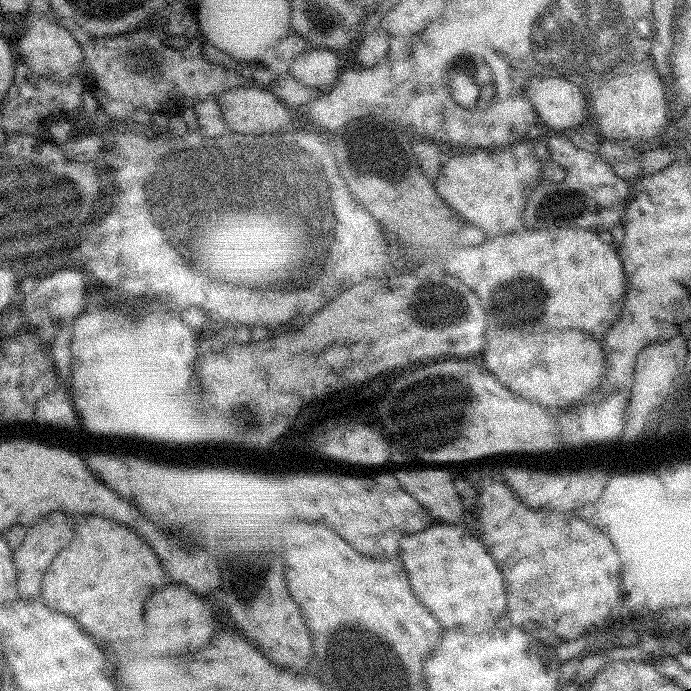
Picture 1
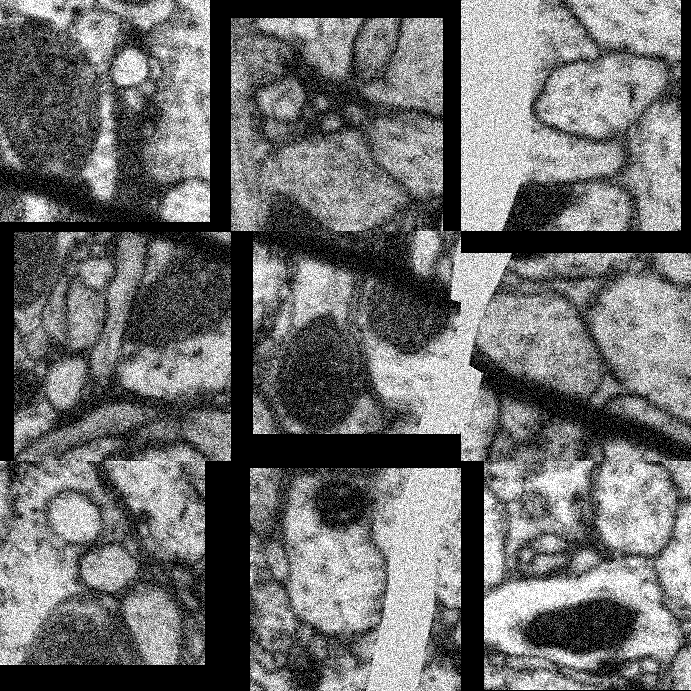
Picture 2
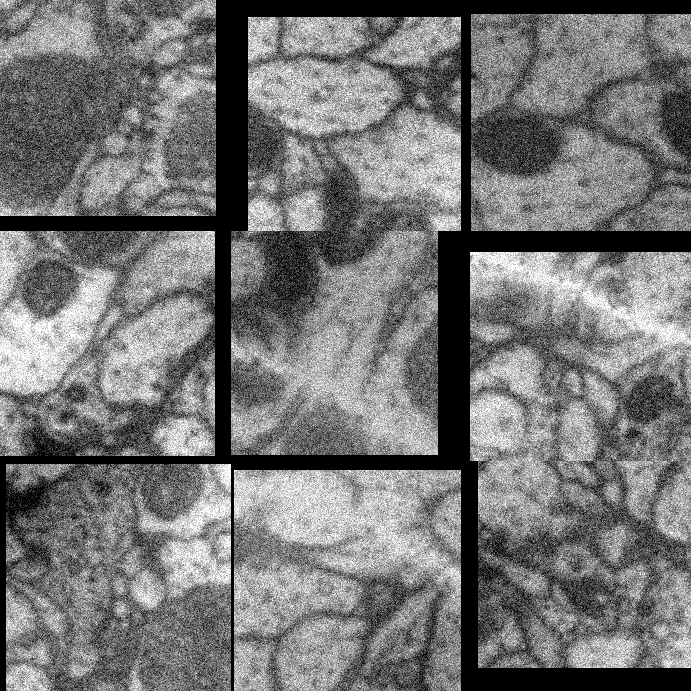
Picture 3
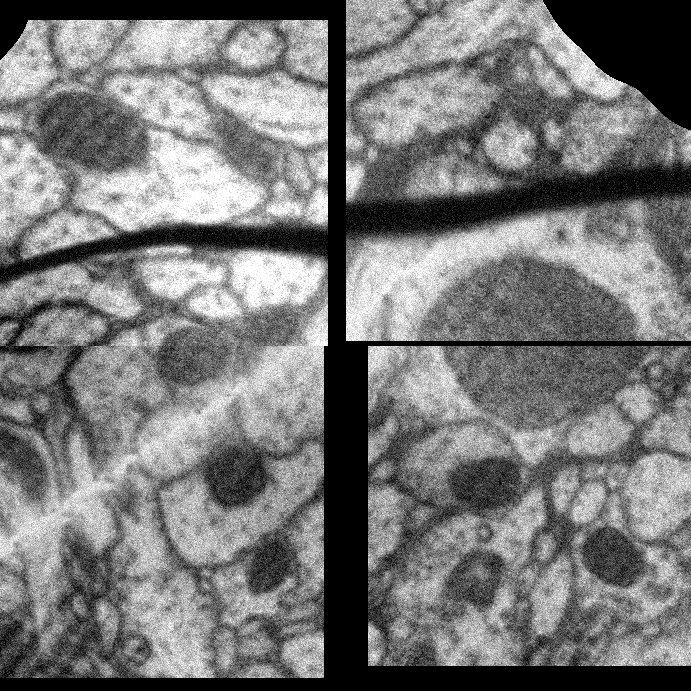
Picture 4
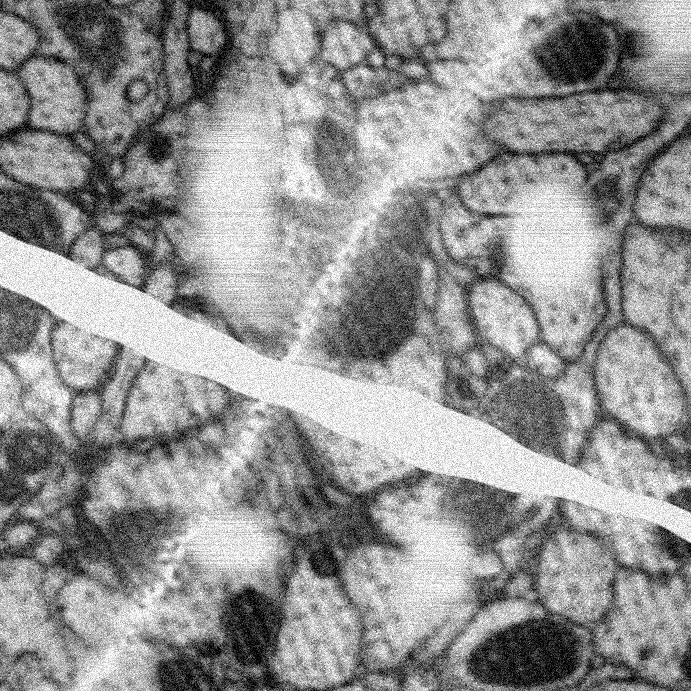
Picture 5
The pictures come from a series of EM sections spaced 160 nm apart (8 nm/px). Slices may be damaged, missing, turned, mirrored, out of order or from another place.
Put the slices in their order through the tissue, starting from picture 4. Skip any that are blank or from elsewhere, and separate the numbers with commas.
4, 1, 3, 2, 5

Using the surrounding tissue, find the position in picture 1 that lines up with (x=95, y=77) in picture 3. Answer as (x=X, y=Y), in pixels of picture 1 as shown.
(x=177, y=188)

